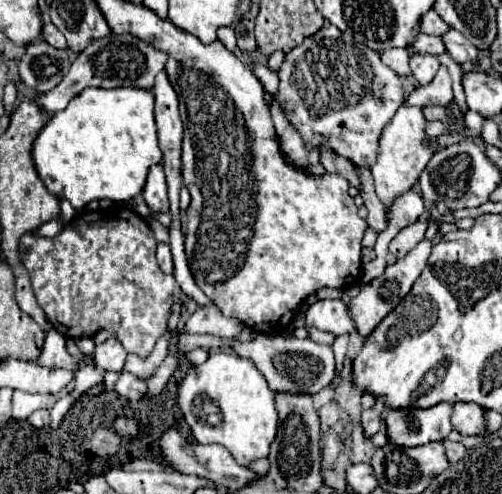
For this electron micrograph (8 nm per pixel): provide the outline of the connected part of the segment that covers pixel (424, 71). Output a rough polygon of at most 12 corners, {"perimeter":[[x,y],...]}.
{"perimeter":[[430,55],[410,57],[416,85],[428,85],[440,63]]}

